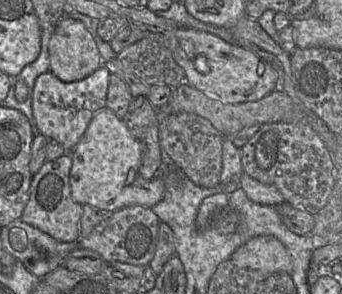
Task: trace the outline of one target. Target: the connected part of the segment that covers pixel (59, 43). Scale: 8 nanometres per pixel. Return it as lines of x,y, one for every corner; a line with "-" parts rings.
69,16
57,23
48,52
50,72
66,83
83,80
103,65
91,31

